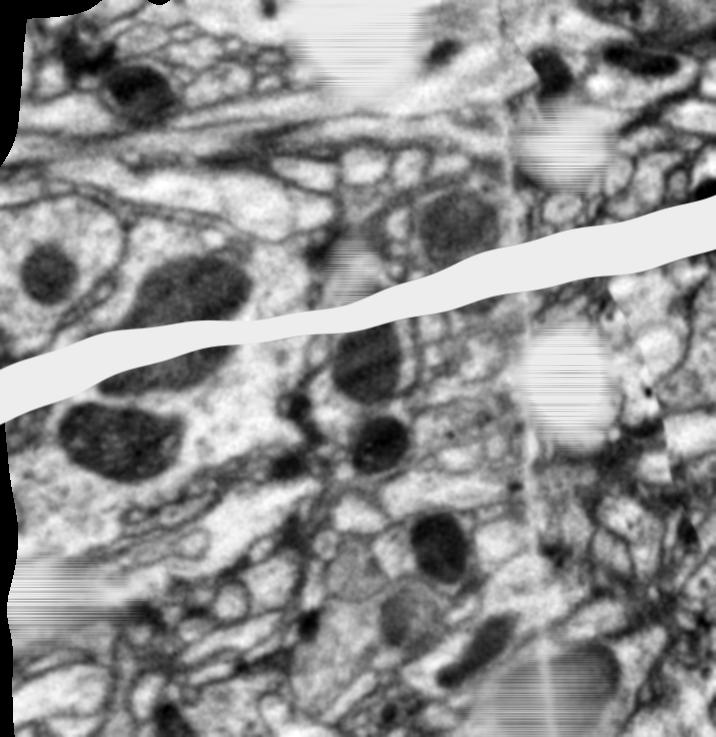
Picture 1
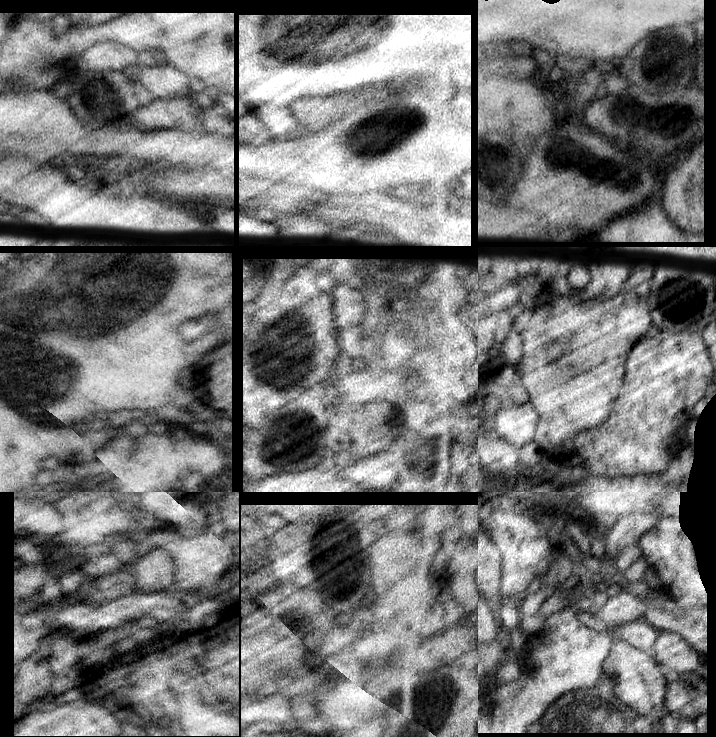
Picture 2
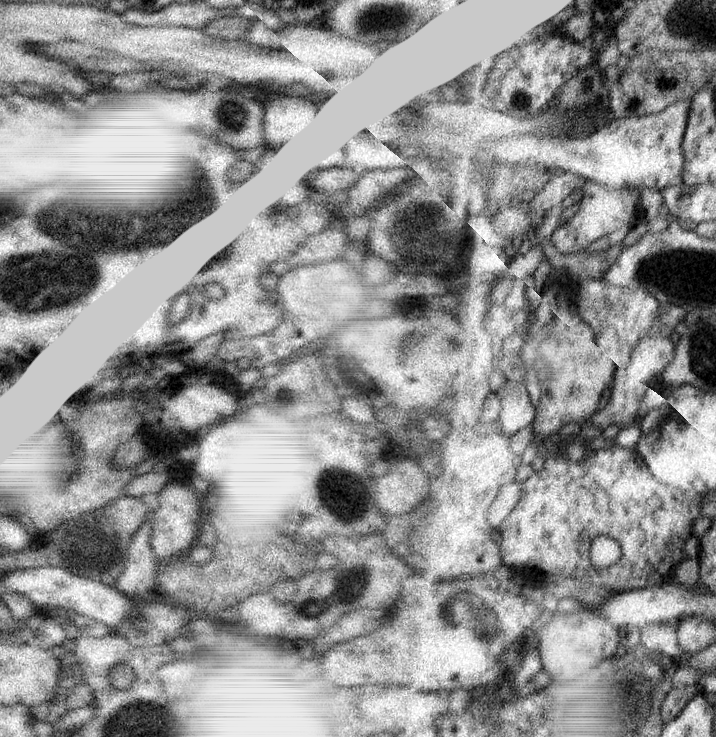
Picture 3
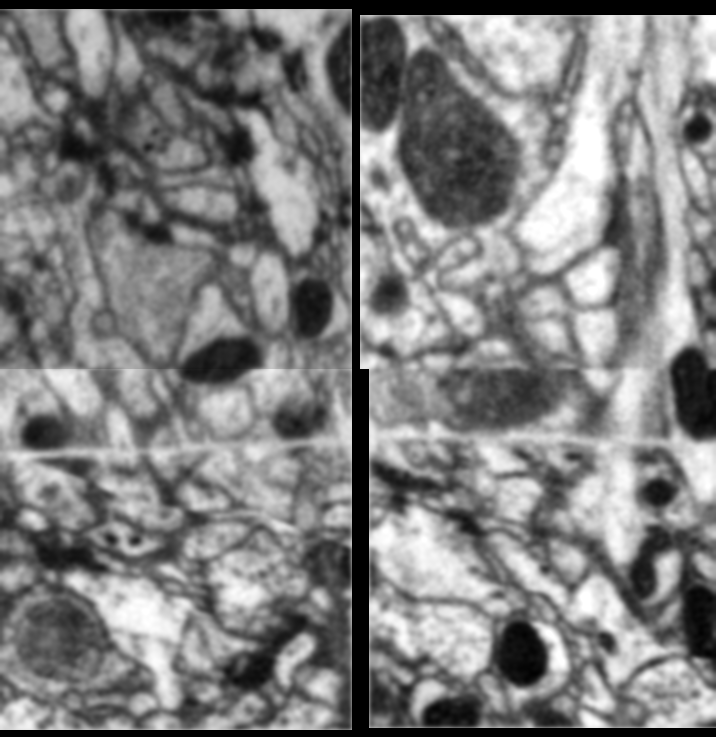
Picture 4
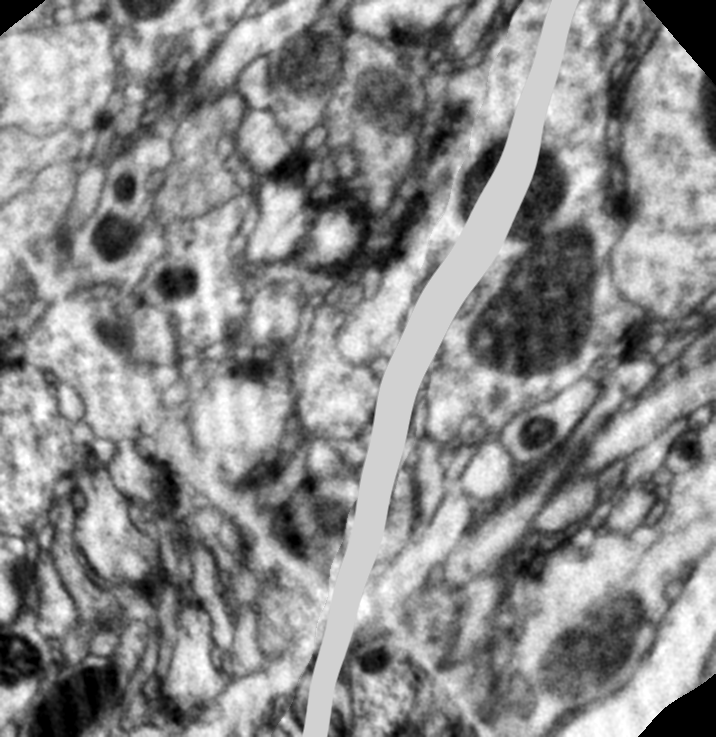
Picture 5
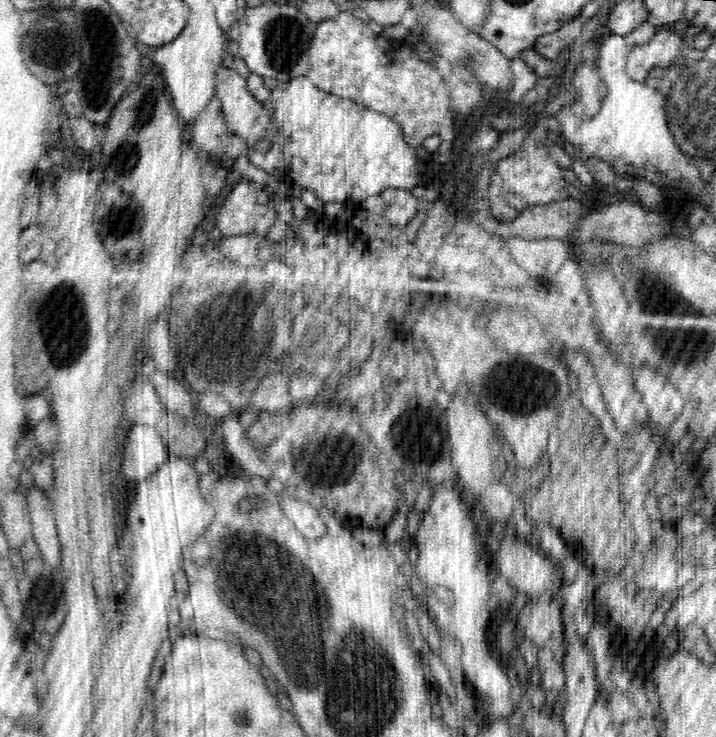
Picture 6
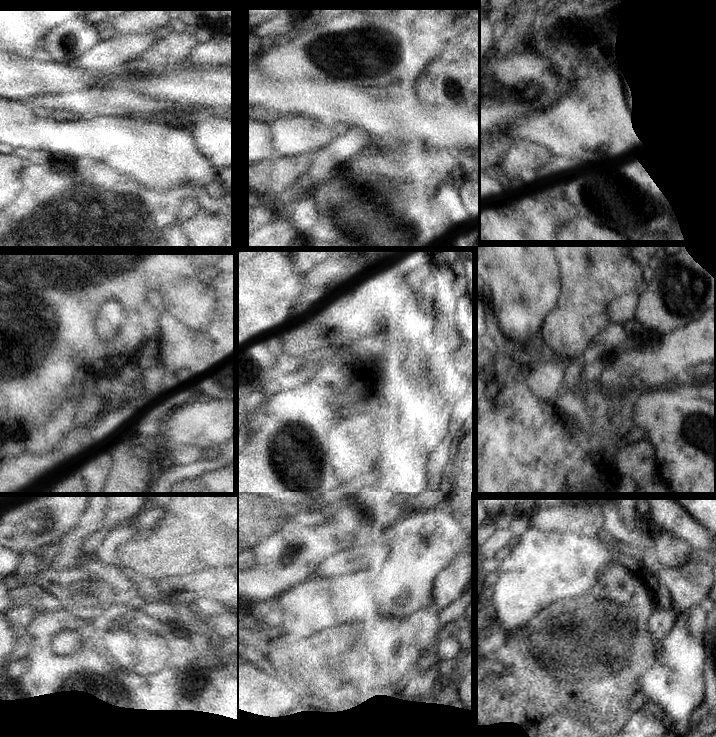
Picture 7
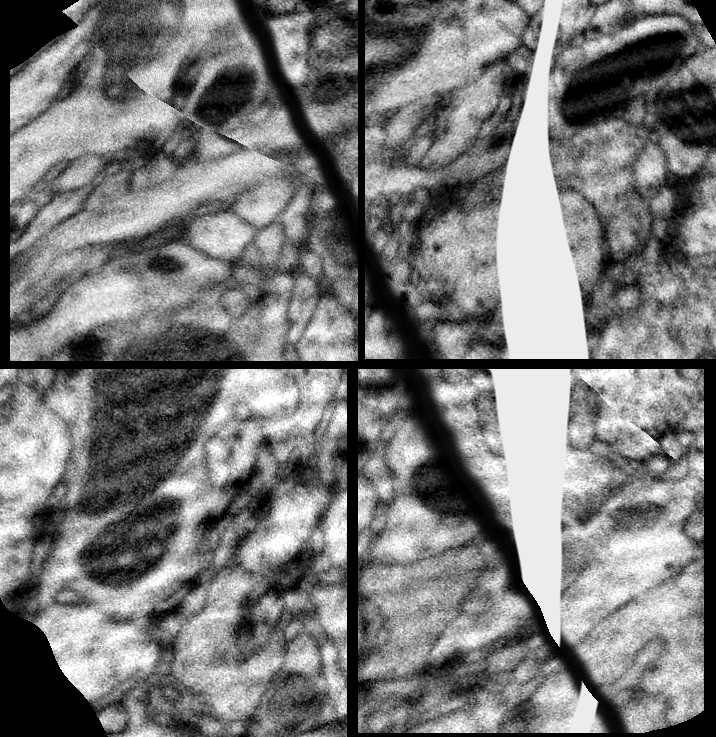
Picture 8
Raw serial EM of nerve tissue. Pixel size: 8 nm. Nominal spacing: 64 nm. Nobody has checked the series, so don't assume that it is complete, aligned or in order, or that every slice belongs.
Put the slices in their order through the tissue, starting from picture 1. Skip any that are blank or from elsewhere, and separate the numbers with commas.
1, 2, 6, 4, 7, 8, 3, 5

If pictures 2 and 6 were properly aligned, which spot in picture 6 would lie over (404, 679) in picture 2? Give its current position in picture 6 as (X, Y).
(628, 321)

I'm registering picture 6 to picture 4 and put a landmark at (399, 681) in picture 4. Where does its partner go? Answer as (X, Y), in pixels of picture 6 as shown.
(417, 38)

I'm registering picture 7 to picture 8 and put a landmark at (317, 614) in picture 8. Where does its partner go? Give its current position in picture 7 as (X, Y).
(107, 474)

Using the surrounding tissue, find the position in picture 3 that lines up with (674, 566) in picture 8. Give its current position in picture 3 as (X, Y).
(457, 677)

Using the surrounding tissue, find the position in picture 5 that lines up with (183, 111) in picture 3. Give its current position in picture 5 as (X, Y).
(574, 399)

